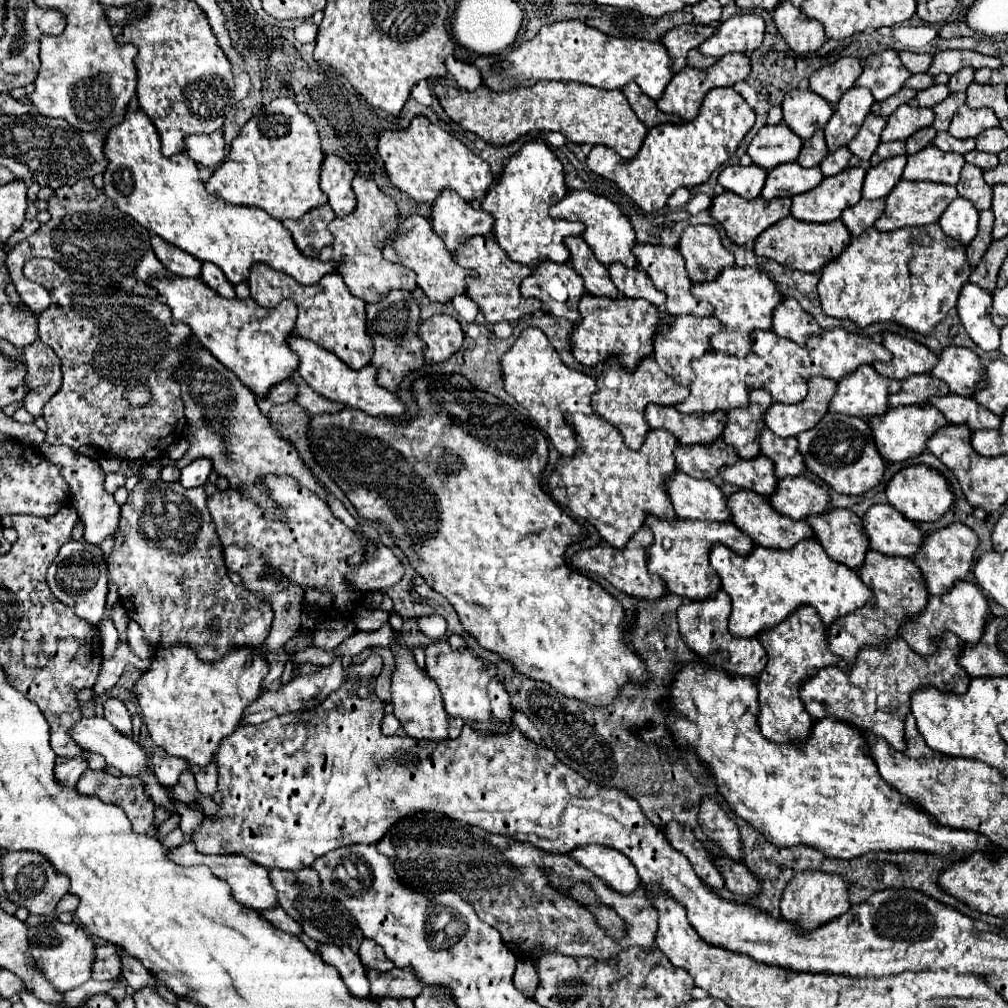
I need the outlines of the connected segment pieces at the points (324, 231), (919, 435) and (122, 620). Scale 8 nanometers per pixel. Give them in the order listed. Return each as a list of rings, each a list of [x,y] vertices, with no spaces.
[[[318,205],[316,209],[308,211],[302,219],[284,219],[282,225],[292,233],[296,247],[302,255],[316,259],[324,245],[332,243],[332,235],[328,231],[328,223],[334,219],[330,205]]]
[[[900,405],[900,407],[888,409],[884,417],[872,417],[872,421],[868,421],[872,435],[876,437],[876,447],[880,449],[884,461],[888,463],[906,461],[926,451],[926,441],[934,435],[936,429],[940,429],[946,423],[948,421],[944,419],[944,415],[932,405]]]
[[[116,603],[114,605],[114,613],[112,613],[112,621],[114,621],[114,625],[116,625],[116,629],[118,629],[118,633],[120,633],[120,639],[128,639],[128,635],[126,635],[126,625],[128,625],[128,615],[124,613],[124,607],[120,605],[120,603]]]

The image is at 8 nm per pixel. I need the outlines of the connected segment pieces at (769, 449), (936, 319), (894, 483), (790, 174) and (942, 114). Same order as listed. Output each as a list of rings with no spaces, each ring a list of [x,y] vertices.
[[[768,427],[760,431],[760,453],[774,461],[776,477],[794,477],[804,473],[804,461],[798,451],[798,441],[792,437],[782,439]]]
[[[938,223],[924,227],[904,227],[890,233],[880,233],[876,229],[866,229],[860,237],[852,239],[846,251],[836,257],[828,267],[822,269],[818,295],[822,311],[838,319],[850,319],[860,327],[880,321],[898,321],[900,325],[918,331],[930,333],[950,309],[956,307],[960,289],[968,281],[972,267],[968,267],[966,247],[960,241],[946,237]]]
[[[910,465],[894,473],[886,485],[886,497],[910,521],[936,521],[954,503],[954,493],[948,489],[946,479],[926,465]]]
[[[796,161],[794,163],[784,163],[776,169],[772,169],[766,177],[766,185],[762,189],[764,199],[774,199],[774,197],[794,197],[798,193],[806,193],[820,185],[824,175],[820,173],[820,167],[810,167],[804,169]]]
[[[950,93],[948,99],[944,99],[940,105],[934,107],[936,119],[934,119],[932,125],[936,127],[936,131],[946,131],[946,129],[948,129],[952,117],[954,117],[954,113],[956,113],[956,109],[958,109],[960,105],[964,105],[964,101],[966,101],[966,93]]]

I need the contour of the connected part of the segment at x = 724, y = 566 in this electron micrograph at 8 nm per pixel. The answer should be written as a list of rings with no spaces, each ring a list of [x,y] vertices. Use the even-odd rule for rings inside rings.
[[[804,539],[798,541],[792,549],[768,549],[768,547],[752,547],[748,555],[738,555],[726,545],[716,545],[710,553],[710,565],[718,573],[722,581],[722,589],[732,599],[732,617],[730,617],[730,633],[736,637],[756,637],[760,631],[770,629],[784,621],[796,607],[800,605],[812,605],[818,609],[818,615],[822,617],[824,625],[830,625],[834,619],[862,607],[866,601],[870,601],[872,591],[860,581],[858,573],[848,569],[842,563],[832,561],[822,545],[816,539]]]

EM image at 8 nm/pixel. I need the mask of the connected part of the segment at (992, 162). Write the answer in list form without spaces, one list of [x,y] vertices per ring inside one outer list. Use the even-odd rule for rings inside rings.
[[[968,151],[966,155],[964,155],[964,159],[966,159],[966,163],[970,163],[970,165],[976,165],[976,167],[980,167],[980,169],[994,169],[1000,161],[998,161],[998,155],[992,155],[992,153],[984,153],[984,151]]]

